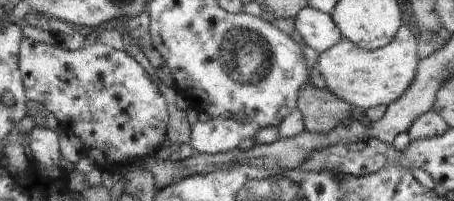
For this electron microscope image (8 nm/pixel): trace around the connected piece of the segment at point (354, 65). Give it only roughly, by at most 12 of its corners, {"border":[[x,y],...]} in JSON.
{"border":[[401,25],[384,47],[342,38],[319,53],[325,90],[365,110],[408,89],[417,37]]}

